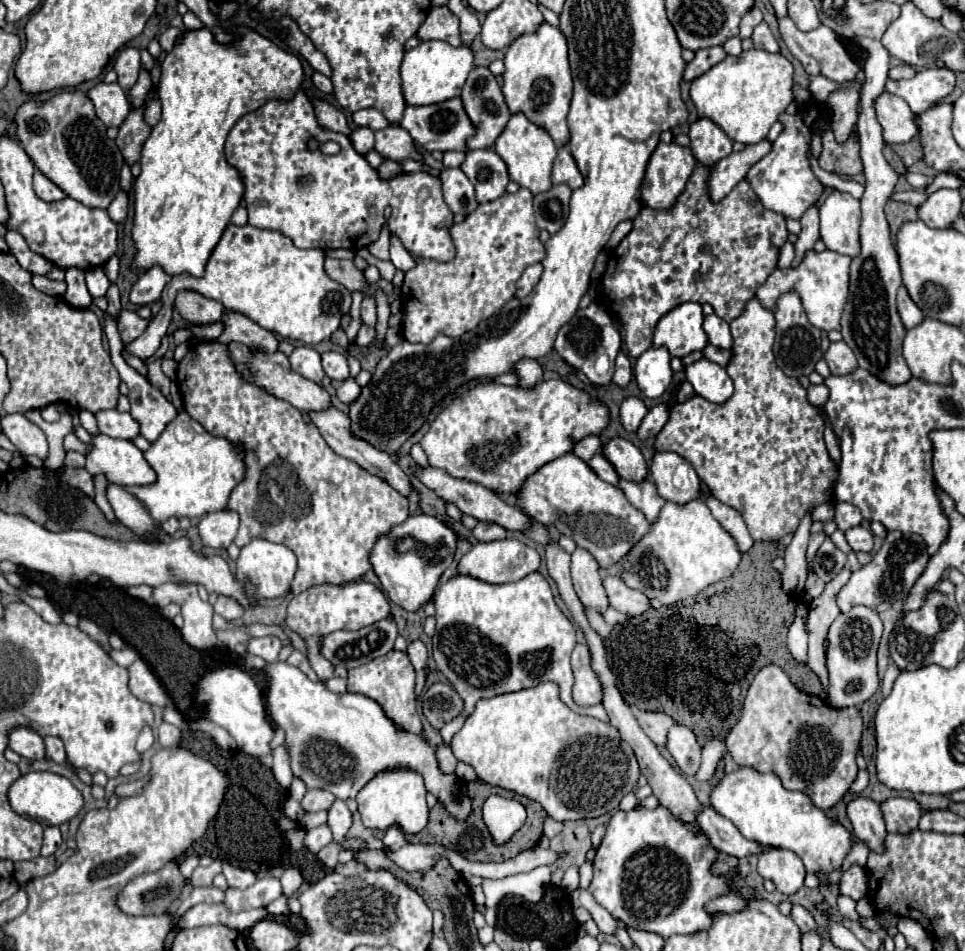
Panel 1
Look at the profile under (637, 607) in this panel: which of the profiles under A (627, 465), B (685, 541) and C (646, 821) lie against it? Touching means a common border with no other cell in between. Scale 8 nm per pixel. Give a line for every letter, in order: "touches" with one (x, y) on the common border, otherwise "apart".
A: apart
B: touches (633, 588)
C: apart

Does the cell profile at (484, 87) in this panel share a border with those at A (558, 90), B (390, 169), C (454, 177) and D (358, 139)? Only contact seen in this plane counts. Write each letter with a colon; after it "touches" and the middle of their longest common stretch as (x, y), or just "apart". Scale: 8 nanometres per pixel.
A: touches (504, 98)
B: apart
C: apart
D: apart

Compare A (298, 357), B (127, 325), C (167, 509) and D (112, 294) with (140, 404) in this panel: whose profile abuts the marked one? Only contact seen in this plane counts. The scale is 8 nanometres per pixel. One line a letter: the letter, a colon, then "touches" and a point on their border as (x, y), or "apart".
A: apart
B: touches (119, 333)
C: touches (164, 428)
D: touches (110, 315)

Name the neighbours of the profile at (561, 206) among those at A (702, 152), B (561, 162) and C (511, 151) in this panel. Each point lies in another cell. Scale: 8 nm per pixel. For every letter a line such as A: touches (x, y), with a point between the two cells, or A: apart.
A: apart
B: touches (565, 184)
C: touches (543, 192)

